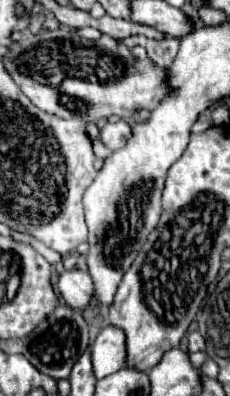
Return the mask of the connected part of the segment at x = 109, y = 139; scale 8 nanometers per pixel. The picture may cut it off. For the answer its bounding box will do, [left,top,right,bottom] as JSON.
[101,120,131,150]

